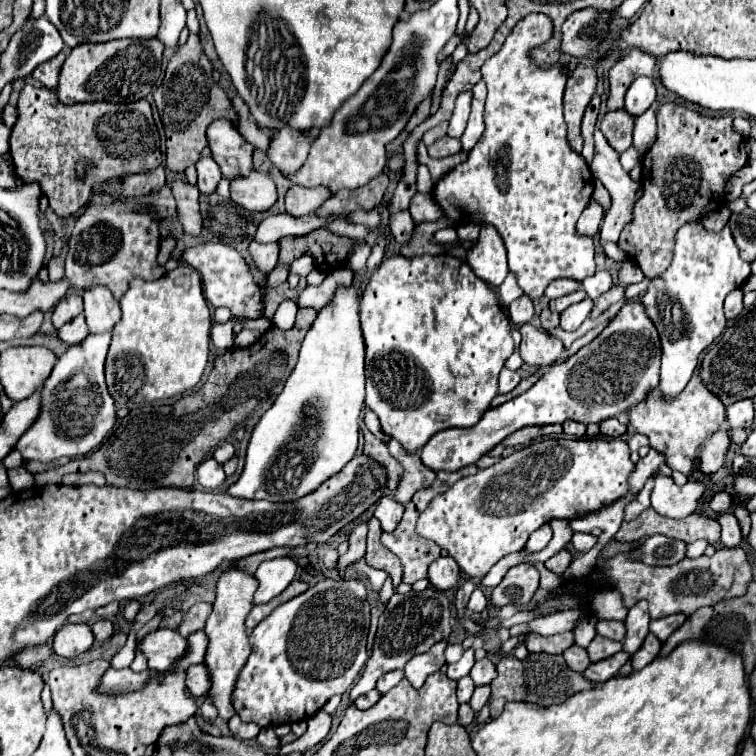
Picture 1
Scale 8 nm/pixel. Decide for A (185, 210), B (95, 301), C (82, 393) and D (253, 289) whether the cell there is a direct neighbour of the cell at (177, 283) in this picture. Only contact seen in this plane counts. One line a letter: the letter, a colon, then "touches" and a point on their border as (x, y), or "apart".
A: apart
B: touches (119, 317)
C: touches (104, 373)
D: touches (200, 282)

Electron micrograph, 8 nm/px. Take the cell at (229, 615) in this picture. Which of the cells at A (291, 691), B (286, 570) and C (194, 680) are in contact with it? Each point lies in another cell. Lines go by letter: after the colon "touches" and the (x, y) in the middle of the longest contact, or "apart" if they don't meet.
A: touches (238, 676)
B: touches (257, 588)
C: touches (210, 677)

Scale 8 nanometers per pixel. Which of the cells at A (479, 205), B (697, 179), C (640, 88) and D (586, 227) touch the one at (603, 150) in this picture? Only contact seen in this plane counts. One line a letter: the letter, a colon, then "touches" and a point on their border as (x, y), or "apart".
A: touches (591, 172)
B: touches (632, 211)
C: apart
D: touches (602, 221)

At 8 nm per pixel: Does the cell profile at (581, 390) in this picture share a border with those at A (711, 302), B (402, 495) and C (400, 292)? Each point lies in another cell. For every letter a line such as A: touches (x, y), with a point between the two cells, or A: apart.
A: touches (658, 338)
B: touches (424, 464)
C: touches (453, 427)

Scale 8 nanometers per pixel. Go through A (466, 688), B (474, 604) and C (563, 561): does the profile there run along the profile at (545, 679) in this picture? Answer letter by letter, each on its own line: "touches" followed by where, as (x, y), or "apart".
A: apart
B: apart
C: apart

